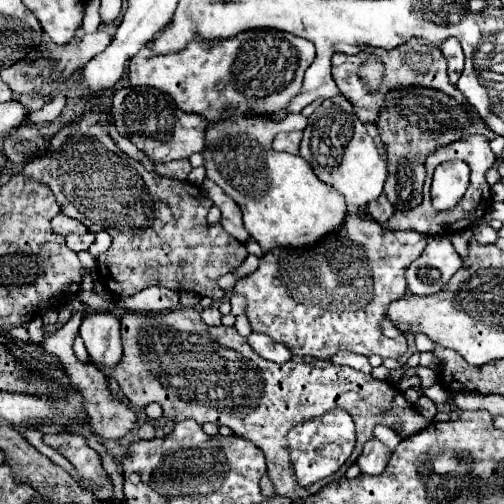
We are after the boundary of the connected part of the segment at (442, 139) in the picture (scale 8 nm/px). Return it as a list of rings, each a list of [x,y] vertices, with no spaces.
[[[396,88],[396,92],[388,92],[386,106],[380,110],[376,126],[388,146],[390,176],[384,184],[384,194],[396,210],[412,210],[422,202],[424,158],[430,152],[458,138],[466,138],[468,134],[484,134],[486,138],[496,136],[484,124],[474,124],[472,116],[454,98],[432,92],[430,88]]]

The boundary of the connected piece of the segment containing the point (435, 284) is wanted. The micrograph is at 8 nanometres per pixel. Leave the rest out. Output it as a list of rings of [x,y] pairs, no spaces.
[[[430,236],[424,252],[408,268],[406,280],[412,294],[436,294],[462,266],[462,258],[446,236]]]

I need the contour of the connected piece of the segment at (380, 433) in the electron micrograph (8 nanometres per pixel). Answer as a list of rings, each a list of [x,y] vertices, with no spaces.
[[[380,426],[380,428],[376,428],[374,436],[376,436],[376,440],[380,440],[390,452],[394,452],[394,448],[400,444],[400,438],[396,436],[396,432],[394,432],[392,428],[384,428],[384,426]]]

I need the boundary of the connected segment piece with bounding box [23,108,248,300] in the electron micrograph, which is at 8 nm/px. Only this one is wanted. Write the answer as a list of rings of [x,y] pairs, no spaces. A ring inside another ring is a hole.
[[[94,108],[84,112],[76,124],[66,124],[64,130],[50,140],[50,151],[46,156],[28,162],[23,168],[26,180],[44,182],[54,192],[62,214],[80,220],[90,232],[106,230],[112,236],[112,246],[108,252],[98,256],[98,278],[104,282],[108,292],[126,298],[152,284],[162,284],[174,292],[192,290],[200,296],[220,300],[224,292],[218,288],[216,280],[242,264],[242,260],[248,256],[244,244],[220,228],[202,228],[206,212],[212,208],[212,200],[190,182],[168,180],[146,172],[138,160],[120,152],[106,130],[96,126],[98,118],[100,110]]]

